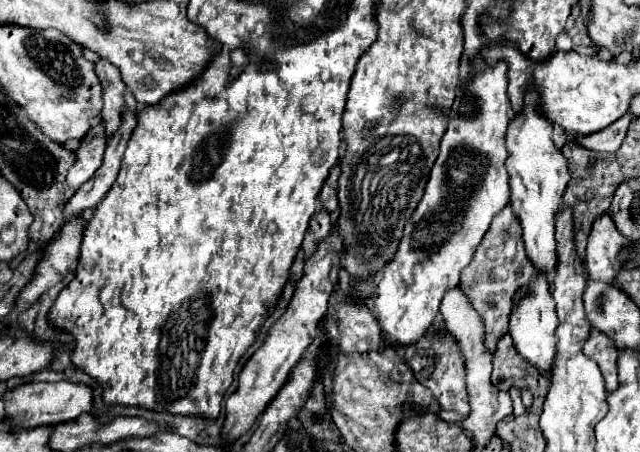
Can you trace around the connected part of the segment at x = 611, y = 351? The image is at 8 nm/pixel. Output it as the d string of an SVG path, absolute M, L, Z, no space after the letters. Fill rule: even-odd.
M591 330L591 336L583 346L583 354L599 364L603 378L605 378L605 390L613 392L619 386L619 378L617 378L619 350L617 350L617 346L613 346L613 342L605 334Z

